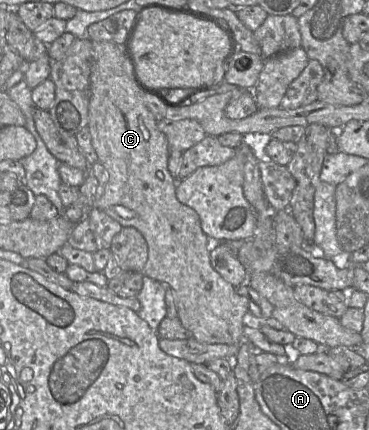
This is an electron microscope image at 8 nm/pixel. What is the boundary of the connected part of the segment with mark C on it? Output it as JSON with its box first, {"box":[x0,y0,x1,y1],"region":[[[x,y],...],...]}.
{"box":[88,41,249,345],"region":[[[92,41],[92,47],[88,127],[98,161],[108,173],[103,194],[94,201],[94,207],[116,220],[122,227],[134,227],[143,235],[148,245],[148,259],[141,273],[171,286],[178,318],[198,342],[240,345],[244,340],[243,316],[249,310],[248,301],[212,267],[212,240],[202,231],[198,214],[178,201],[175,194],[176,180],[168,171],[169,146],[166,136],[158,129],[157,121],[142,102],[142,93],[131,79],[129,63],[120,45]]]}

